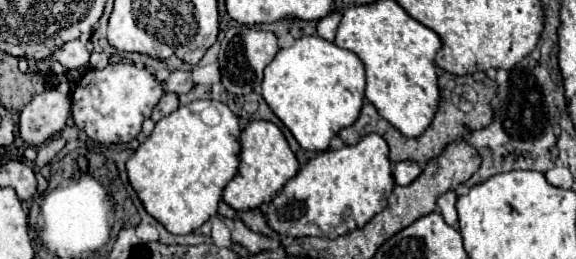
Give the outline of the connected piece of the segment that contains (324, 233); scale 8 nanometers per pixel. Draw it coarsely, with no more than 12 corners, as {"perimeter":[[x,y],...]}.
{"perimeter":[[370,133],[310,159],[260,207],[278,235],[336,239],[386,207]]}

